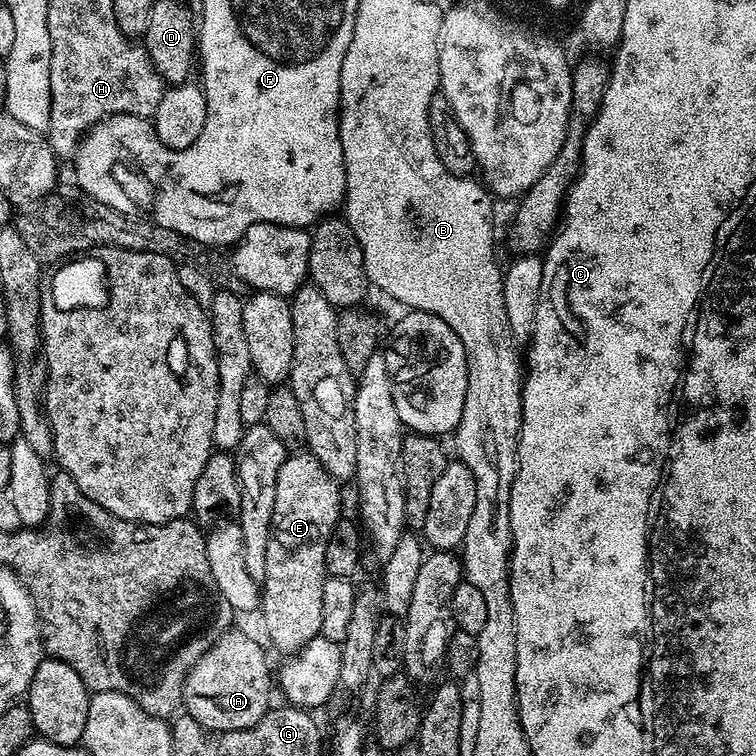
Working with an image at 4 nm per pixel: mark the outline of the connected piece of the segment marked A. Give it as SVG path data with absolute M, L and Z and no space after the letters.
M229 630L196 665L188 671L184 683L182 708L209 732L229 732L254 726L270 710L268 699L274 692L274 672L268 669L264 648L248 632Z

